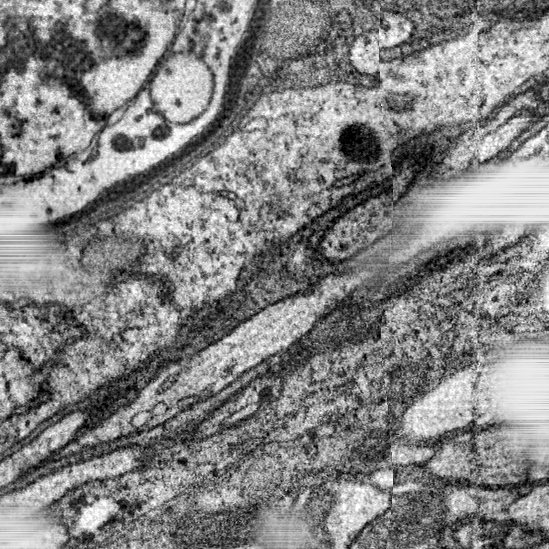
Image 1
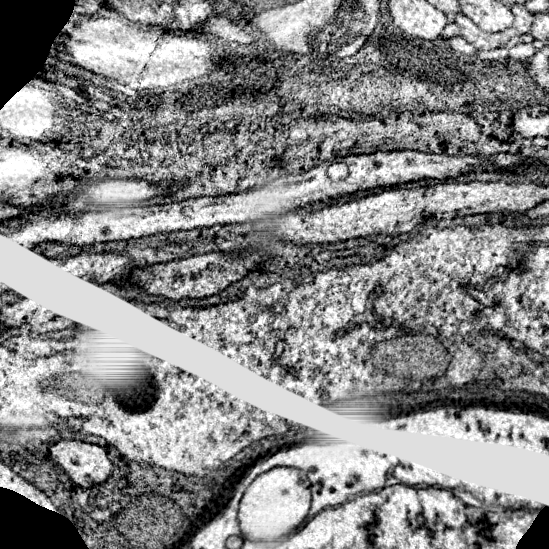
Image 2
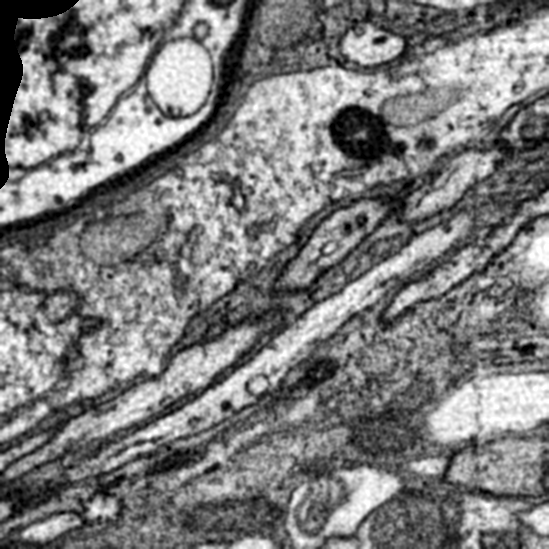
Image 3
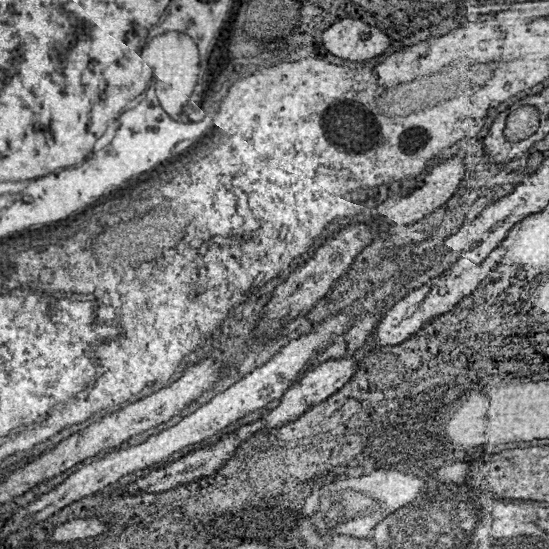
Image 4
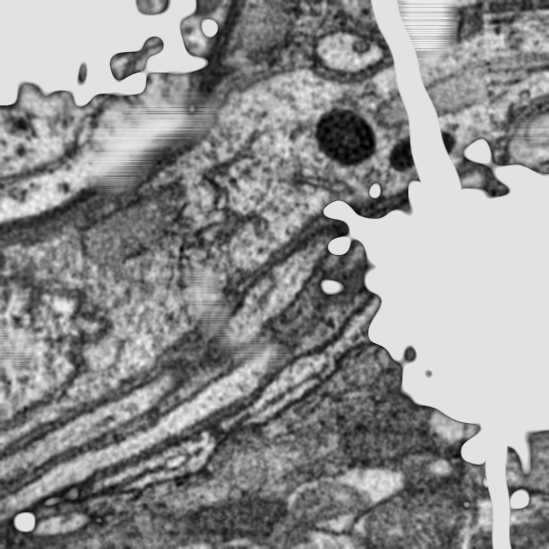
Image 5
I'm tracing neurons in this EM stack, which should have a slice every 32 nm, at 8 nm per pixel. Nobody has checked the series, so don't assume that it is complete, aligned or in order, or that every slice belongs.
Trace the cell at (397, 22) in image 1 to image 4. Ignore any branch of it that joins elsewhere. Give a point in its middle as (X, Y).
(354, 40)

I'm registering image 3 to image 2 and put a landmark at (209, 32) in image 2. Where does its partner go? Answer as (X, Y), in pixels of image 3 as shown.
(434, 458)

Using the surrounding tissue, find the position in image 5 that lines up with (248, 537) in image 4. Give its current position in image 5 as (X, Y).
(231, 532)

